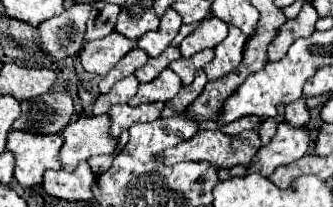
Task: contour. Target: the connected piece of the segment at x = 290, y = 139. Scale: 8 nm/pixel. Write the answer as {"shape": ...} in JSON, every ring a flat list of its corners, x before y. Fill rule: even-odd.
{"shape":[[287,122,279,124,275,136,267,146,261,146,255,154,251,166,233,166,229,168,231,176,243,176,251,172,259,172,263,176,271,176,279,166,291,164,305,156,309,148,309,134,305,128,291,128]]}

